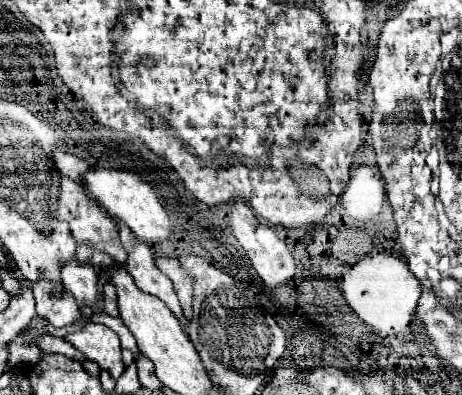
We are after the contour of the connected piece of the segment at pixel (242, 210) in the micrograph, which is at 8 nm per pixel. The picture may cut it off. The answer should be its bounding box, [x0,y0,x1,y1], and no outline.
[229,201,295,287]

